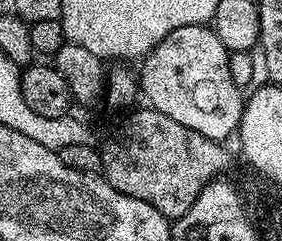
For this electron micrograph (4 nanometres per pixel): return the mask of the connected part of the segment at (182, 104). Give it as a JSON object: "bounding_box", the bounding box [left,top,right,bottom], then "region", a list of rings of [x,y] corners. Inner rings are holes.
{"bounding_box":[137,23,245,141],"region":[[[198,23],[173,29],[165,41],[146,55],[141,66],[143,68],[137,71],[138,86],[142,98],[147,98],[146,102],[152,108],[173,117],[178,124],[218,141],[226,141],[238,132],[245,95],[240,87],[233,85],[229,53],[210,26]]]}

